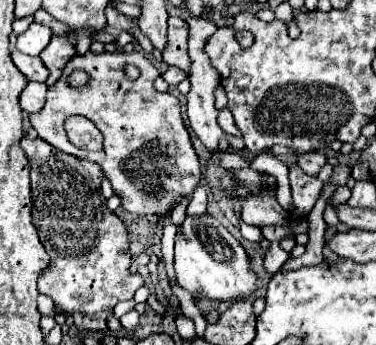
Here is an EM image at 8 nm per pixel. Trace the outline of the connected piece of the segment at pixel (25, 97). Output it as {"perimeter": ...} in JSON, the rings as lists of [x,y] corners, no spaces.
{"perimeter":[[[37,81],[27,83],[25,91],[19,97],[21,109],[27,111],[27,113],[41,111],[41,107],[45,105],[45,91],[47,91],[47,85],[45,83],[37,83]]]}

